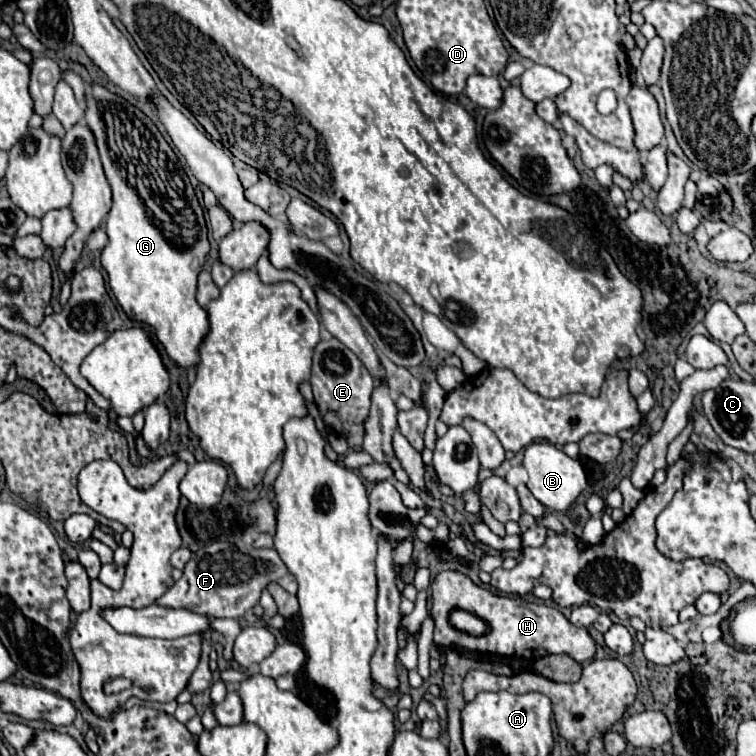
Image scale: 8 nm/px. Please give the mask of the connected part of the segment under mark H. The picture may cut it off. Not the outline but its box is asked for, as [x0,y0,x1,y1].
[431,571,595,663]

